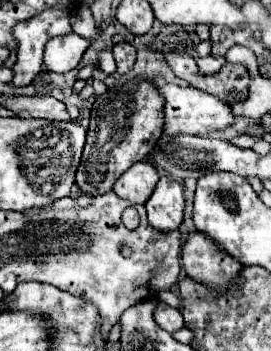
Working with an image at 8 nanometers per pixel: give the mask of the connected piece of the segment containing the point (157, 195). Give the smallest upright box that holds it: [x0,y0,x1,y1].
[146,176,184,230]

